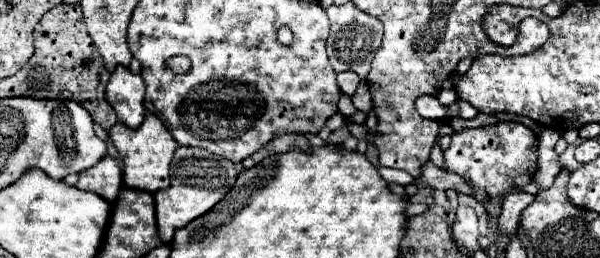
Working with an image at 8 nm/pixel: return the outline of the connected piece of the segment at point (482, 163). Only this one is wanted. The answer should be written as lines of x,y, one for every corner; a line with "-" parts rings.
498,122
480,128
464,128
450,136
450,146
444,152
444,168
462,174
470,186
478,186
490,194
490,202
486,202
488,214
488,230
500,238
498,218
502,214
504,194
510,190
522,190
528,182
532,182
538,168
538,138
536,134
520,124
520,122

